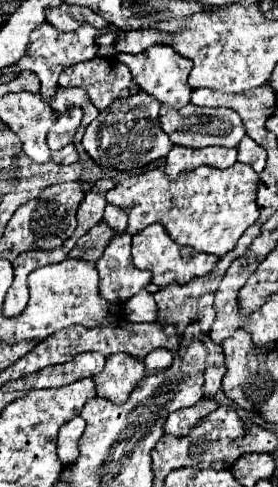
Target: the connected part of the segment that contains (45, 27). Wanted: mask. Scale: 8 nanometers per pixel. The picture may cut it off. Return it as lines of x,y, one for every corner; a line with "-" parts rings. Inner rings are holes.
49,23
39,25
33,33
31,33
31,43
27,49
27,55
17,63
19,69
29,69
33,71
39,79
41,79
41,97
45,103
51,103
55,91
57,91
57,77
65,67
89,61
97,55
97,43
95,43
95,27
83,25
77,31
69,31
69,33
61,33
55,27
51,27

